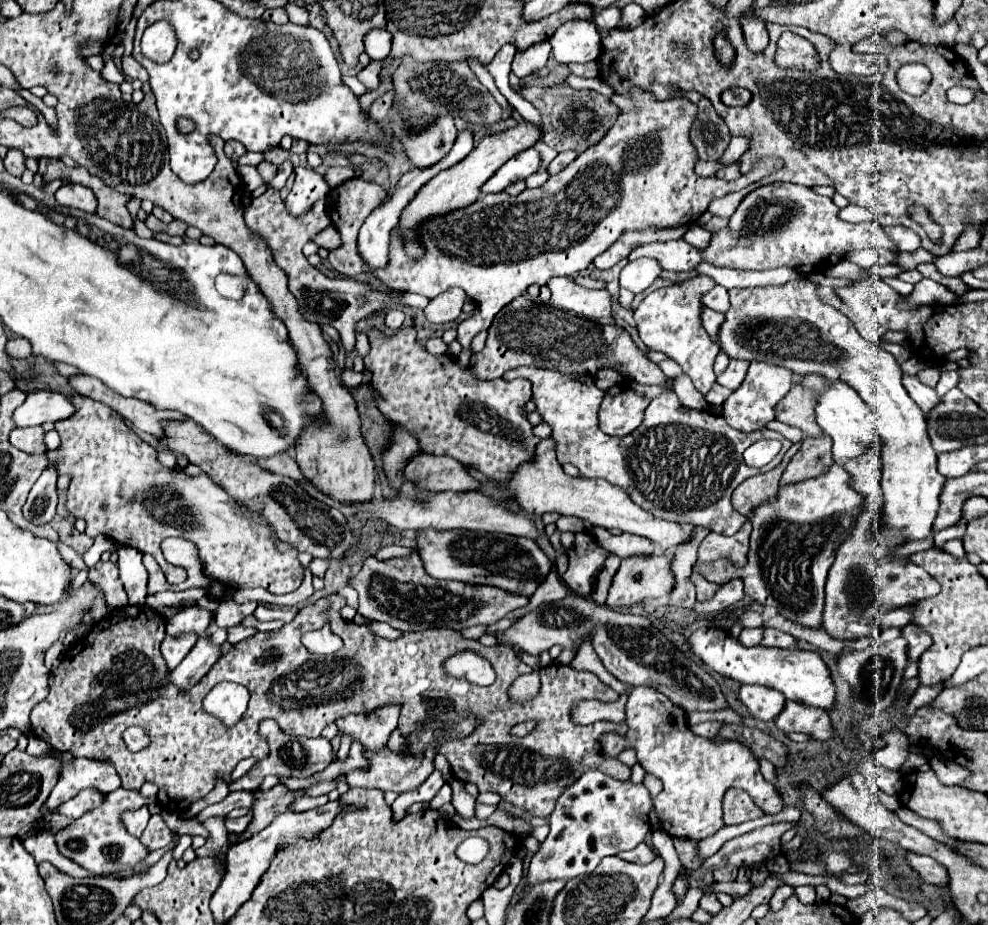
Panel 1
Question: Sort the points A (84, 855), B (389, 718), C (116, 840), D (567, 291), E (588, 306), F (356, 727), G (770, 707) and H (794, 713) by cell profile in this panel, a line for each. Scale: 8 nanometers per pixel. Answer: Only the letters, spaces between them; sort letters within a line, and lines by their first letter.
A C
B F
D E
G
H

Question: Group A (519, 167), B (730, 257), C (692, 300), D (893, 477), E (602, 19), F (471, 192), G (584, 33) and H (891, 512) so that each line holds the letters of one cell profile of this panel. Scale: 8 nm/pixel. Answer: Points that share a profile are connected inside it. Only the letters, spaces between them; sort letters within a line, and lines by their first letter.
A
B
C
D H
E
F
G

